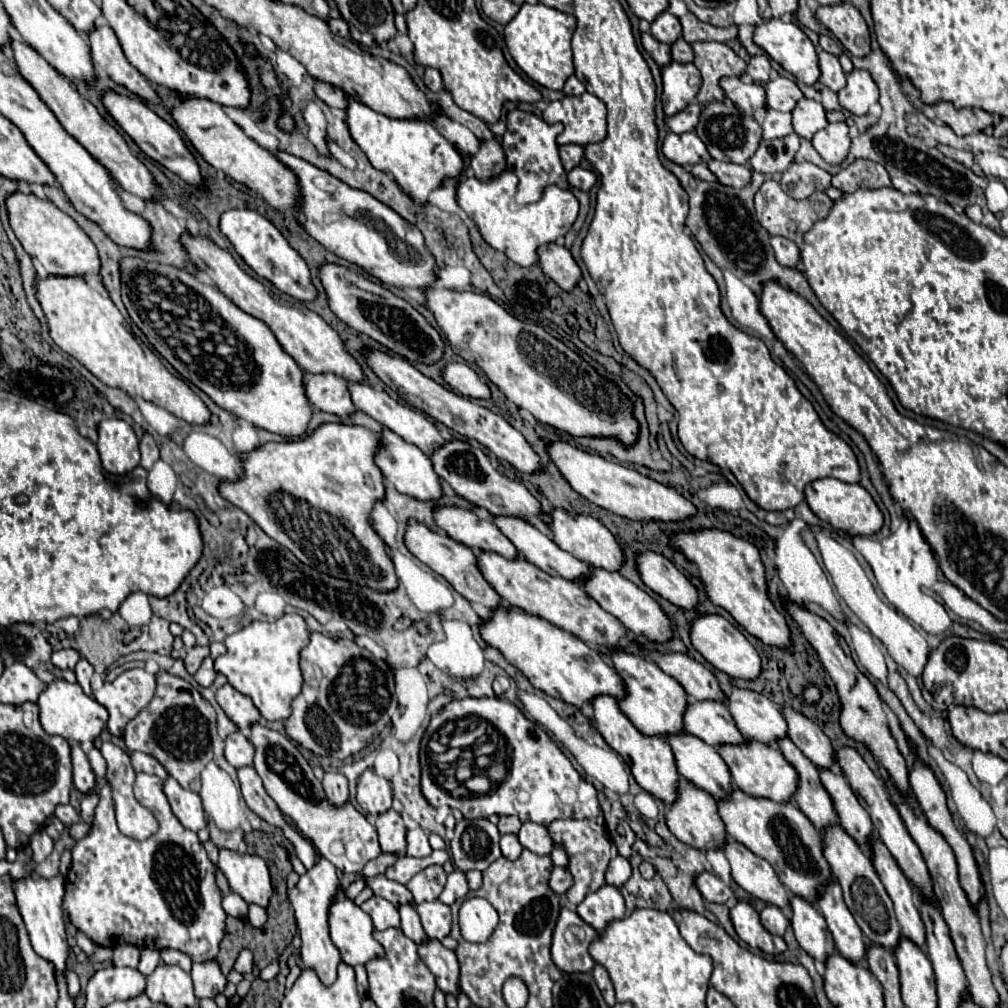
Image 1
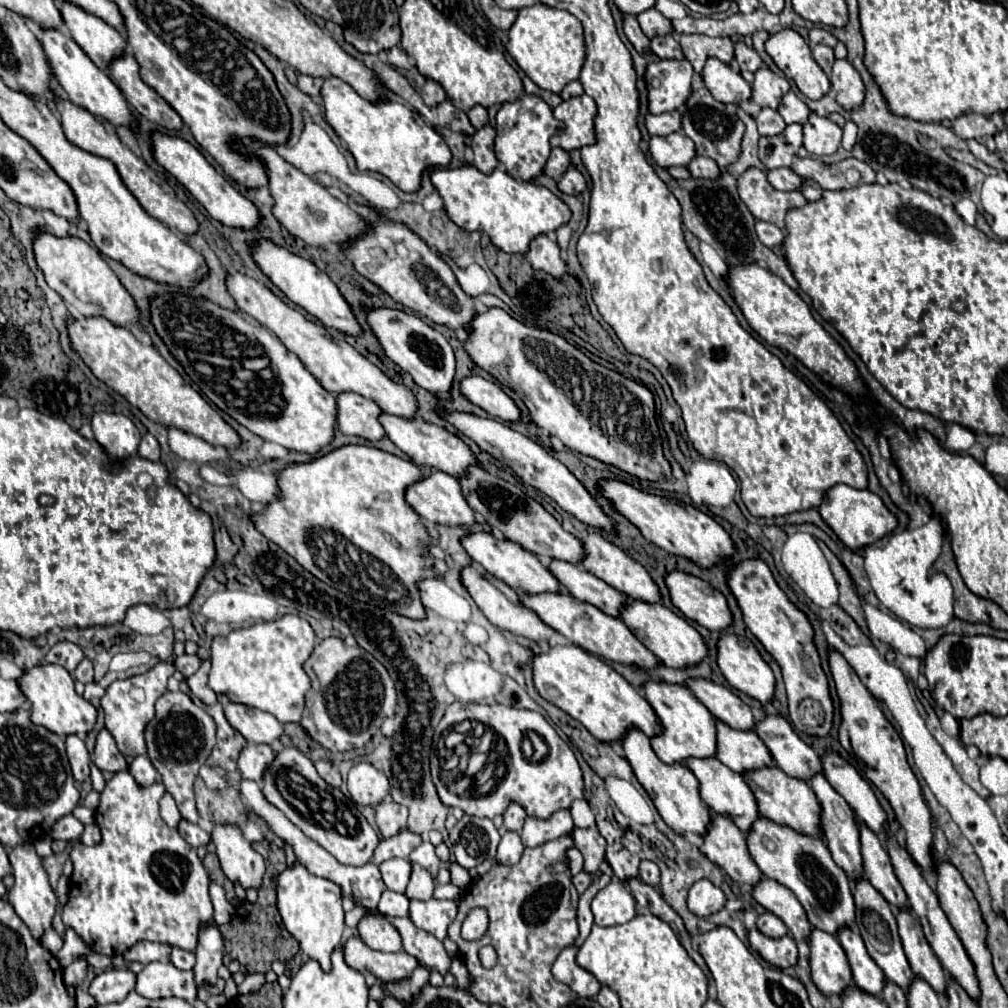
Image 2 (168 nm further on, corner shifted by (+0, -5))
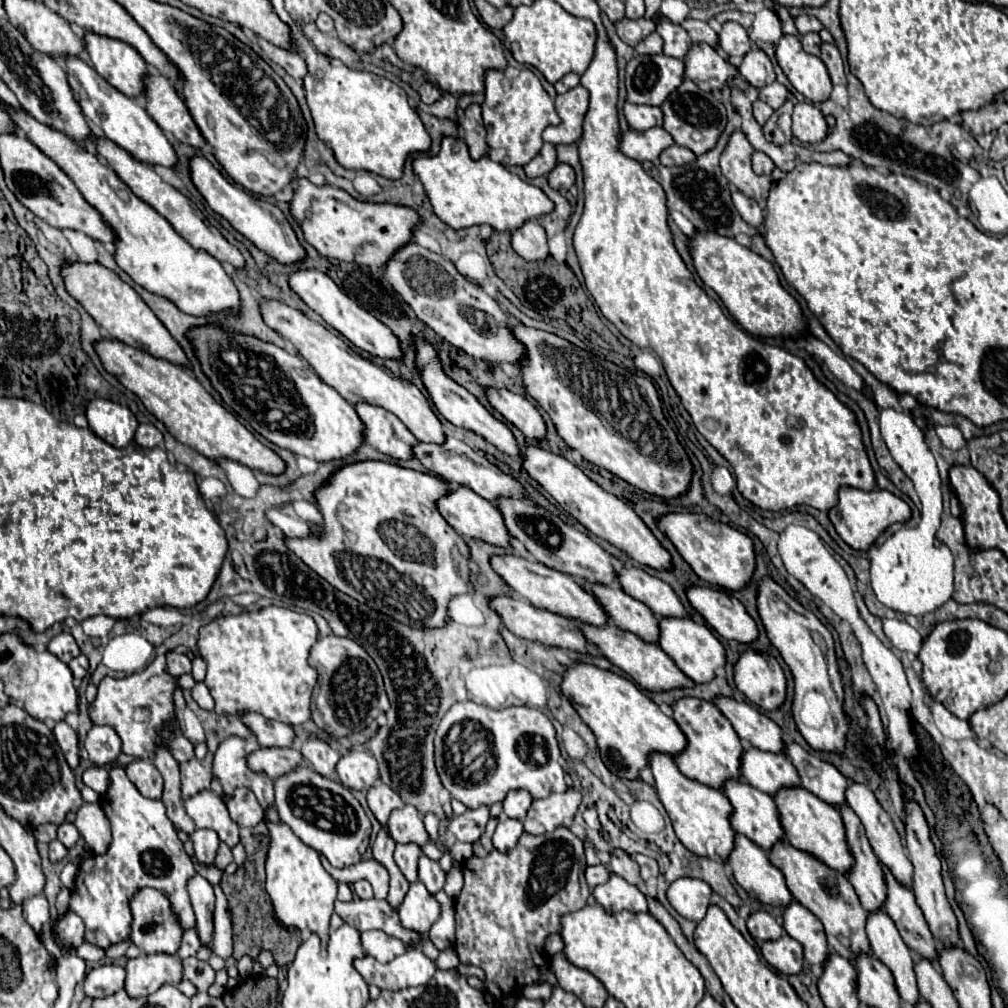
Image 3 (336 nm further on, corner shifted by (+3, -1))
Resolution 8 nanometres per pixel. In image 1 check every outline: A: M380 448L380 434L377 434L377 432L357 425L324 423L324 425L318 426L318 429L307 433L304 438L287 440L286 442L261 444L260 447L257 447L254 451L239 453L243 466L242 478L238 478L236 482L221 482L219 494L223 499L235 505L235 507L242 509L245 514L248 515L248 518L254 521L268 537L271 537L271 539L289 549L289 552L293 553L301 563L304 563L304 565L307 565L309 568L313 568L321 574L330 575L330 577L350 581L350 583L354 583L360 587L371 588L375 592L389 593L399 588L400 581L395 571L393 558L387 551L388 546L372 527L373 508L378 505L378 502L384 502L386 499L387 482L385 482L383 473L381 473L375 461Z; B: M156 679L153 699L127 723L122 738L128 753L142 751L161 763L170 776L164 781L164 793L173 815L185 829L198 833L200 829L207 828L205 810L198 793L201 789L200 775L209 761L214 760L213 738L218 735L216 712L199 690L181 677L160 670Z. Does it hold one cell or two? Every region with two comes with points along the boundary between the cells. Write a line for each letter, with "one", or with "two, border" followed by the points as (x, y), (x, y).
A: one
B: two, border (170, 776), (185, 789), (194, 791), (197, 794)

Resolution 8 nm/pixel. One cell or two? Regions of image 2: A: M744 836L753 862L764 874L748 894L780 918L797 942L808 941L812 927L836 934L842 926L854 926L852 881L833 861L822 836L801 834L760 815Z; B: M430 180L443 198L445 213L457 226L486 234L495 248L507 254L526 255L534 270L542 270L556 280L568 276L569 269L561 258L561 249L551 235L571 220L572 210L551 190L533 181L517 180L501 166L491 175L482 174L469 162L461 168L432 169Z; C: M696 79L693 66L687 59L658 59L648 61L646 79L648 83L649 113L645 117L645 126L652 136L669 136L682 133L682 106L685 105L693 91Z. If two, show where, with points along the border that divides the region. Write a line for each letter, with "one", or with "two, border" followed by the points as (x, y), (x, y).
A: two, border (764, 875), (782, 883), (796, 897), (812, 926)
B: two, border (551, 234), (541, 233), (538, 235), (528, 245), (526, 254)
C: two, border (680, 110), (674, 109), (657, 114), (649, 113)

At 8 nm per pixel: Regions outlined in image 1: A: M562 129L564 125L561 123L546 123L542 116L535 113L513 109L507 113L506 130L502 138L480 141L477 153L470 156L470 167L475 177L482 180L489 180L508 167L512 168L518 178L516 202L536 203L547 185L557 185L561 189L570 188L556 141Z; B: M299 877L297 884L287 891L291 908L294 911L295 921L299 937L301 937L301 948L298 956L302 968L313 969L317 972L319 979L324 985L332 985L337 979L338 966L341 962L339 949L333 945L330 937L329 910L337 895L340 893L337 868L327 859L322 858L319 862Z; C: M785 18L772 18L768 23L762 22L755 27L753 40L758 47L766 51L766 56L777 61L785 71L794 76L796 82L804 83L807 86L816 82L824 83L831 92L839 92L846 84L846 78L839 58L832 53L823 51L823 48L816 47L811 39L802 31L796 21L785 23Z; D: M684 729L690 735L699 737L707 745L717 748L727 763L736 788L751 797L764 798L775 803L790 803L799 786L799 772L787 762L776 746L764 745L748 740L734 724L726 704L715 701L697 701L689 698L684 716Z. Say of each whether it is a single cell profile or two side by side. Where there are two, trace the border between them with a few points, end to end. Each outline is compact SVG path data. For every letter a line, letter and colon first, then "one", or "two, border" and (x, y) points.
A: two, border (501, 139), (499, 143), (503, 149), (508, 166)
B: one
C: two, border (817, 47), (815, 52), (820, 71), (818, 81)
D: two, border (747, 739), (743, 744), (722, 744), (717, 748)

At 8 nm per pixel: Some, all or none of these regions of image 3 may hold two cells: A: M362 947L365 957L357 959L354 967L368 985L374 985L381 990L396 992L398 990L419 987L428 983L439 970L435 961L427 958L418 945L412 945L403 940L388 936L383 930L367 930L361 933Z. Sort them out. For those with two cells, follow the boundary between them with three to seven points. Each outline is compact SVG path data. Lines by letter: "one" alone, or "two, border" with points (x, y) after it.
A: two, border (412, 945), (403, 953), (387, 962), (382, 962), (369, 954), (365, 955)

